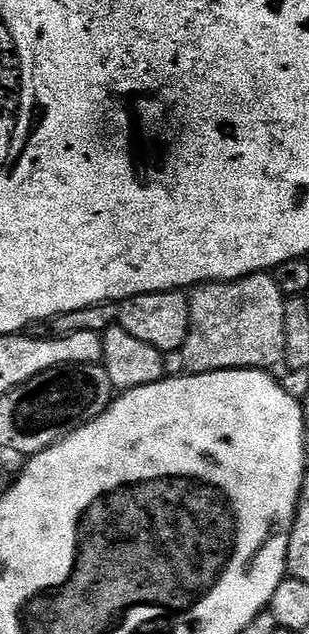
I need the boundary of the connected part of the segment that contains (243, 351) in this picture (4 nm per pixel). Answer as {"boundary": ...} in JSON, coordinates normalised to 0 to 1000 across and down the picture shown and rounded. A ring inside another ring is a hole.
{"boundary":[[[841,429],[751,445],[660,445],[621,456],[618,516],[586,554],[592,571],[621,590],[718,584],[854,584],[880,593],[932,588],[922,568],[922,465],[896,454],[887,431]]]}

